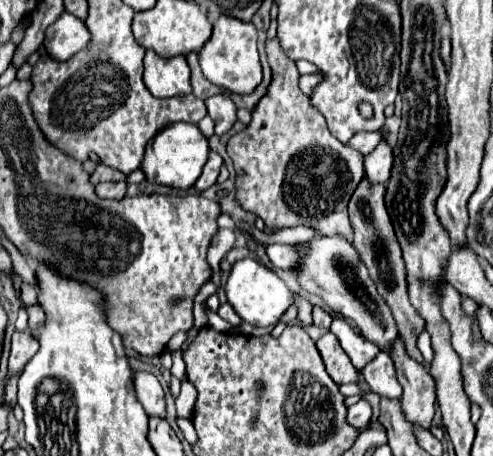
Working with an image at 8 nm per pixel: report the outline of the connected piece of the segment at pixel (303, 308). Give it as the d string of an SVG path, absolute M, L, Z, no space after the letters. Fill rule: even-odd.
M294 294L294 305L298 307L298 312L301 312L301 322L303 325L311 325L312 320L312 305L306 299Z

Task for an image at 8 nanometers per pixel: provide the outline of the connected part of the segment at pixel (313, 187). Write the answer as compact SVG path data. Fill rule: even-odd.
M277 40L265 44L267 60L273 70L273 78L267 86L265 96L251 112L251 122L227 142L227 154L233 160L237 178L235 178L235 198L243 210L261 218L269 228L293 228L307 226L317 232L317 236L353 236L353 228L347 218L347 202L353 196L357 184L363 180L363 156L341 144L331 136L325 118L309 104L309 98L299 90L297 66L289 60Z

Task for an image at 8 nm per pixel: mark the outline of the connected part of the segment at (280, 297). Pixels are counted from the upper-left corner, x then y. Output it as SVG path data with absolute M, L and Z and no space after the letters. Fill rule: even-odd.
M243 258L243 260L233 264L231 274L227 278L227 284L225 284L225 294L227 294L227 302L241 316L241 320L249 322L253 326L273 326L273 324L277 324L279 318L283 316L283 312L293 302L291 290L279 280L279 276L253 258Z

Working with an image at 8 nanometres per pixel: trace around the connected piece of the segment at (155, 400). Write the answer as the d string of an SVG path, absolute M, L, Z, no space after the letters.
M135 372L135 394L149 416L165 418L165 396L159 380L149 372Z

